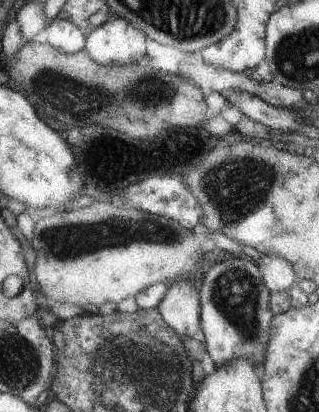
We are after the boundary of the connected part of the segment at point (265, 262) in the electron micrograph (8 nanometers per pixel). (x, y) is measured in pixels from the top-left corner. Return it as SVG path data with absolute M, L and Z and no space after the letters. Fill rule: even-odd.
M261 253L261 257L258 263L273 295L282 292L292 293L300 280L294 265L287 259L274 254Z

